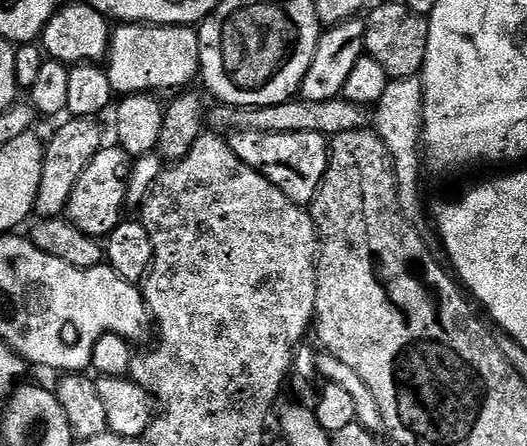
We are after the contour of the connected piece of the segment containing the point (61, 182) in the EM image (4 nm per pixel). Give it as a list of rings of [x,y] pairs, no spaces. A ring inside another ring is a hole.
[[[74,117],[65,122],[53,135],[52,142],[49,140],[44,146],[45,162],[42,163],[42,179],[34,212],[40,219],[65,216],[70,199],[74,195],[74,187],[78,179],[82,179],[82,171],[90,167],[94,155],[98,155],[105,144],[104,133],[96,126],[97,122],[93,118]]]

